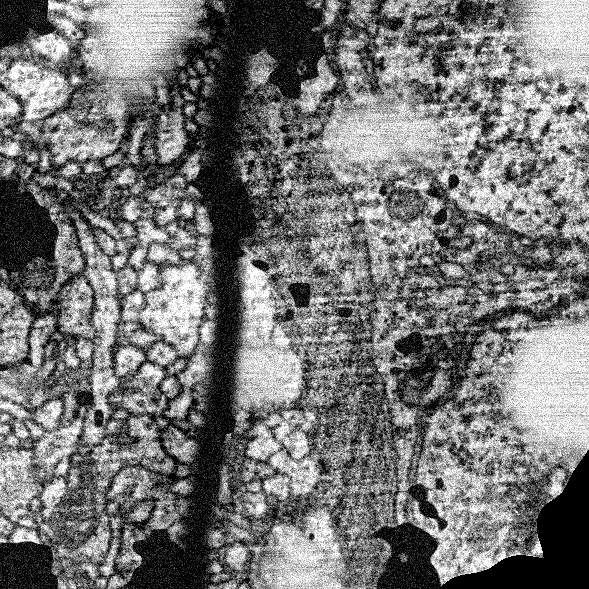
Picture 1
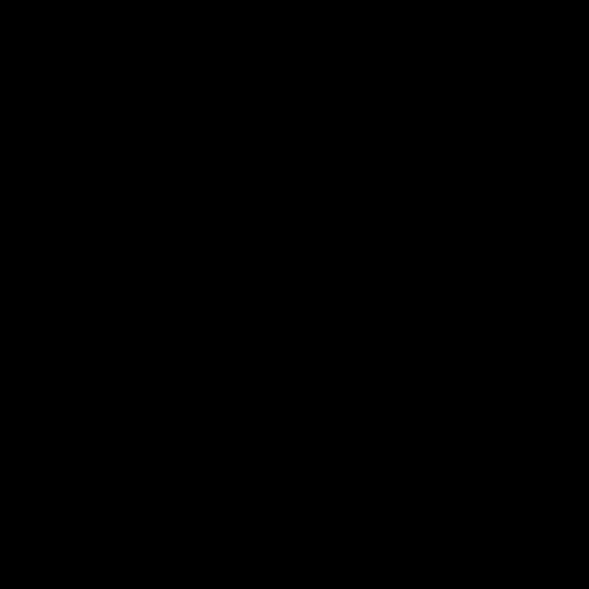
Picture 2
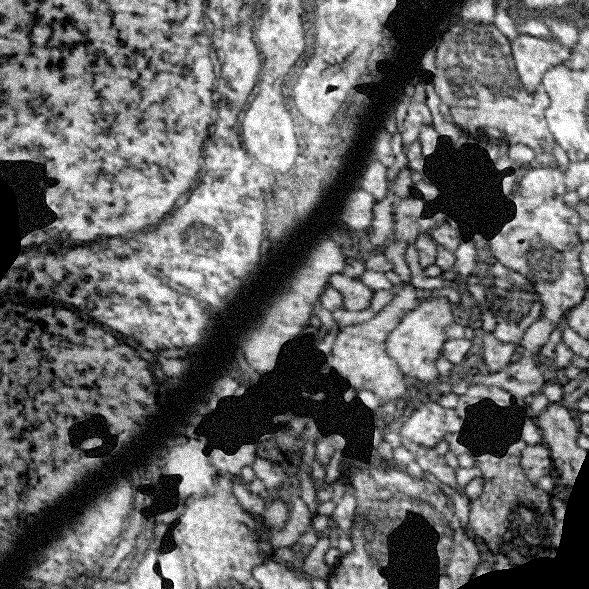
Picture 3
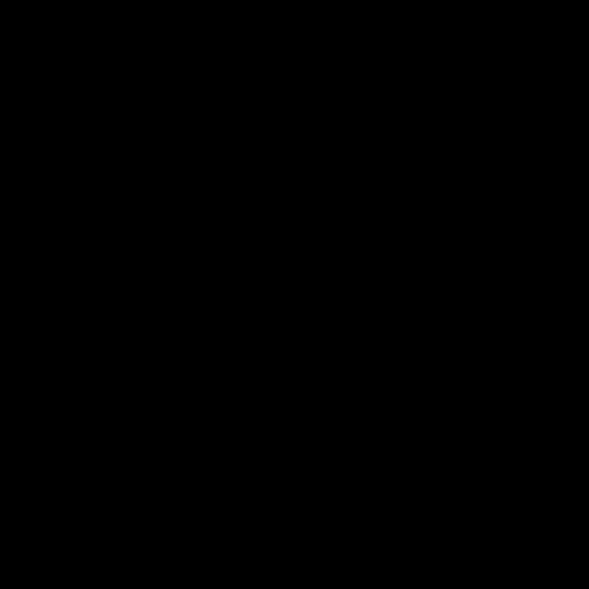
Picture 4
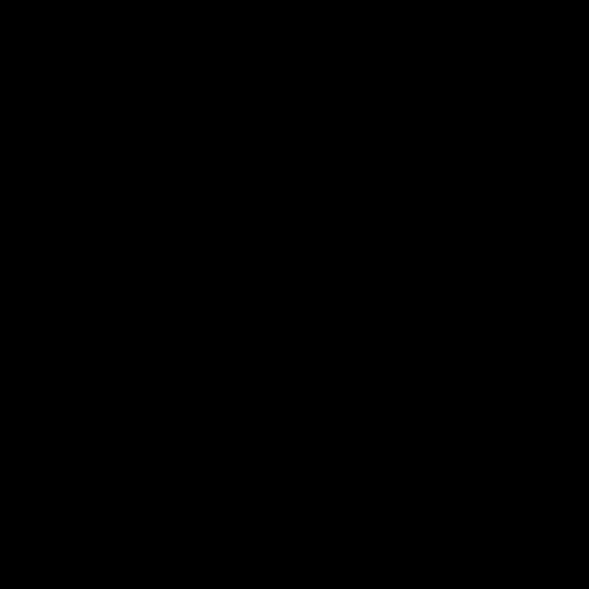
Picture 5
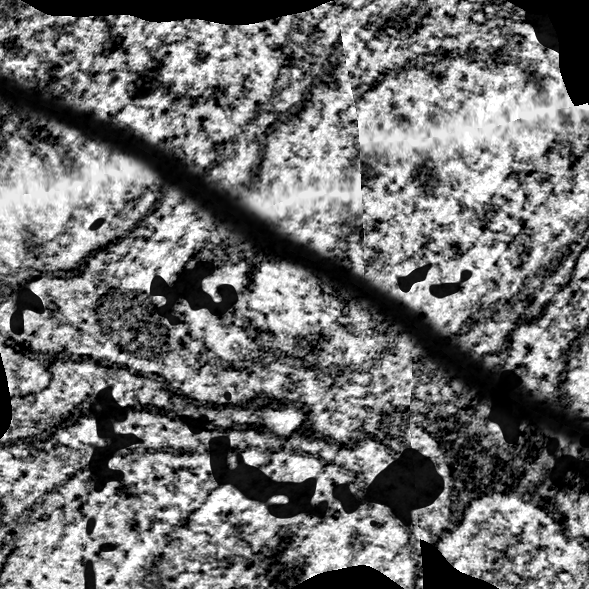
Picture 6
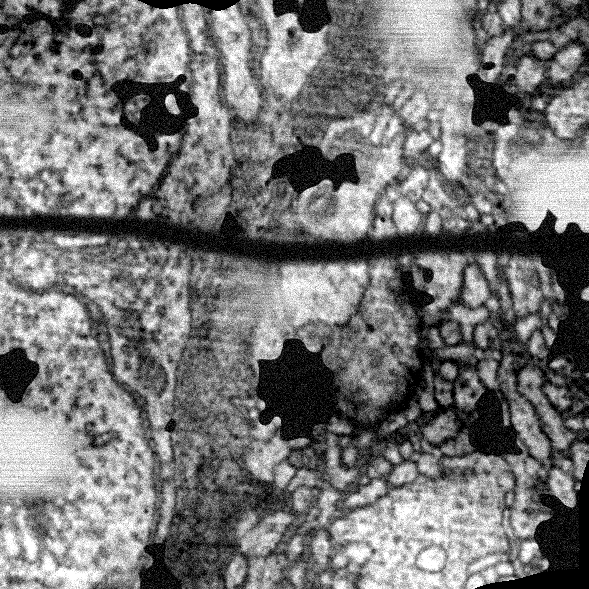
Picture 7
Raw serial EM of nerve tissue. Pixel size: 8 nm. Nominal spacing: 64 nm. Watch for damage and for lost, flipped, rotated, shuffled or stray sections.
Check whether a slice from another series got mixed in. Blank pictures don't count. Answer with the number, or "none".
6

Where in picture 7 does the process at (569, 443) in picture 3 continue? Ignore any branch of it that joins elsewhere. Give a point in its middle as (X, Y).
(560, 399)

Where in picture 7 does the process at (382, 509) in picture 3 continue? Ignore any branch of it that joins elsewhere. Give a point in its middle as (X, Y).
(462, 513)

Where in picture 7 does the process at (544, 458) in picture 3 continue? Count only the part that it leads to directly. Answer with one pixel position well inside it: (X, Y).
(561, 486)

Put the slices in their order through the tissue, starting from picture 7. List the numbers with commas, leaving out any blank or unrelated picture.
7, 1, 3

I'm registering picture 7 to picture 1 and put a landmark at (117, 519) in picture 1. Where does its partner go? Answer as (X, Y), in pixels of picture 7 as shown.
(502, 506)

